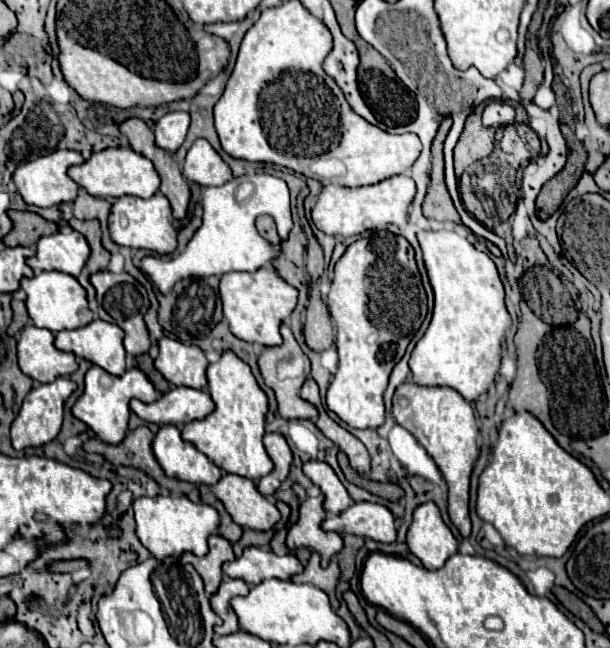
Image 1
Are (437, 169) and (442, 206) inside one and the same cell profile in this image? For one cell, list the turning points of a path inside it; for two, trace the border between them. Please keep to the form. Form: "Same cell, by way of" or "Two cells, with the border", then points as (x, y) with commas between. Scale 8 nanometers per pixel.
Same cell, by way of (437, 188)

